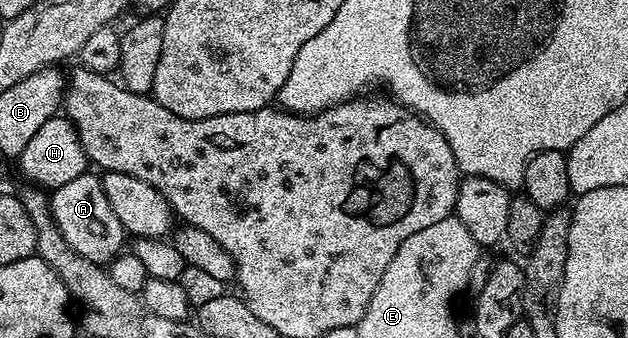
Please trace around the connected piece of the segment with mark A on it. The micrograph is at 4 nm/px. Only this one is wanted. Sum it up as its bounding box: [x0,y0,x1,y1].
[50,174,126,265]

